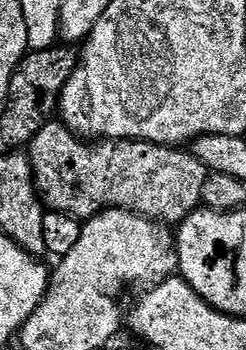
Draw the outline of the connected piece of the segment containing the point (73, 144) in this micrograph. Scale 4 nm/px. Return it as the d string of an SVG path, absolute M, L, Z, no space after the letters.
M53 118L38 130L38 134L28 145L26 153L32 163L33 182L41 204L49 212L61 212L79 222L97 216L107 208L121 208L148 220L178 226L191 212L203 205L202 190L210 175L208 167L191 151L180 146L151 144L145 140L97 139L89 143L75 132L71 132L59 119Z

